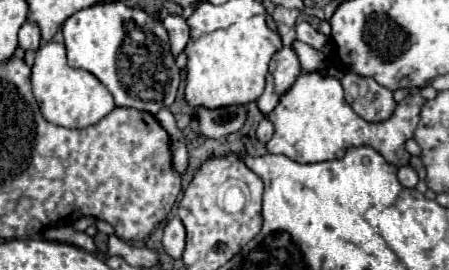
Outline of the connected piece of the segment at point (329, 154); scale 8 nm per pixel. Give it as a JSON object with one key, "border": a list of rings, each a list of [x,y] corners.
{"border":[[[301,72],[295,84],[279,96],[279,102],[273,112],[267,114],[267,118],[275,126],[275,134],[265,146],[269,154],[283,154],[301,164],[339,160],[345,156],[347,148],[371,146],[389,164],[397,168],[407,166],[409,152],[405,150],[405,140],[413,138],[423,102],[425,98],[421,98],[419,92],[411,92],[403,102],[397,104],[395,114],[389,120],[369,124],[361,116],[357,116],[347,104],[347,100],[343,98],[341,82],[335,76],[323,76],[319,72]]]}

